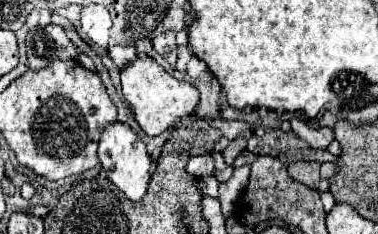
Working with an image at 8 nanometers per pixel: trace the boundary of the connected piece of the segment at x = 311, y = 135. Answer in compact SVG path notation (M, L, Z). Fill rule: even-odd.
M296 119L292 121L292 131L314 149L326 149L328 143L334 139L334 131L330 127L310 129L308 125L304 125L302 121L296 121Z

